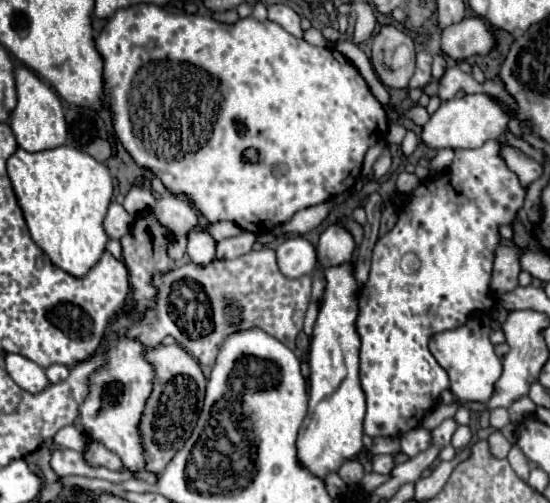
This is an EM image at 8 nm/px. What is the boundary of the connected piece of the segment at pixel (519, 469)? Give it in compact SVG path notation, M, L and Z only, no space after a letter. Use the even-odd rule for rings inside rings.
M513 446L511 452L509 452L509 456L507 456L507 460L509 460L511 468L515 470L515 474L517 474L521 480L527 480L527 478L529 478L531 468L529 468L529 462L527 462L527 458L523 456L523 452L521 452L519 448Z

